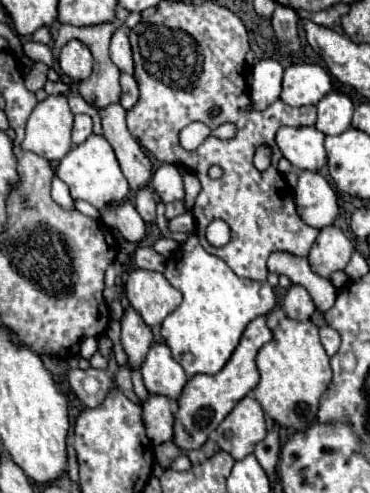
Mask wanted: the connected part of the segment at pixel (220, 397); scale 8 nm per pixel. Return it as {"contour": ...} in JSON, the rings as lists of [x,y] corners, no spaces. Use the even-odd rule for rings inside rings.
{"contour":[[[257,316],[253,322],[249,322],[249,326],[243,332],[243,338],[237,346],[237,350],[233,352],[233,356],[229,358],[229,362],[225,364],[225,368],[221,372],[217,372],[215,376],[209,374],[197,374],[193,376],[179,402],[177,402],[177,414],[175,418],[179,422],[183,422],[183,426],[187,428],[187,432],[193,438],[193,448],[199,448],[205,444],[205,440],[209,438],[209,434],[221,424],[221,420],[229,414],[229,410],[233,410],[233,406],[245,398],[259,382],[259,370],[257,370],[257,354],[261,350],[261,346],[265,346],[267,342],[273,340],[271,330],[267,328],[267,318],[265,316]]]}

